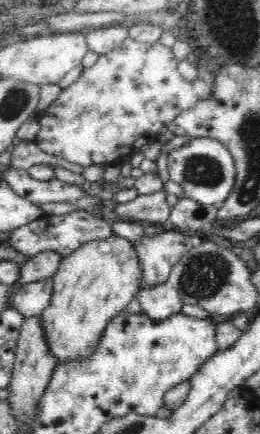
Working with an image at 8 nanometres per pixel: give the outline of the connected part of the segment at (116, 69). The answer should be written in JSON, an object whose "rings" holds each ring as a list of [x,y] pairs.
{"rings":[[[126,38],[122,41],[120,46],[112,48],[108,54],[104,54],[98,58],[98,61],[91,68],[86,68],[82,72],[81,76],[68,88],[62,89],[58,99],[53,102],[47,109],[42,111],[42,117],[40,120],[41,130],[36,136],[35,143],[42,149],[42,151],[54,156],[56,158],[64,158],[64,161],[68,161],[74,164],[80,164],[80,166],[92,166],[92,164],[101,164],[105,168],[106,165],[118,161],[122,164],[123,161],[128,161],[135,153],[140,152],[142,146],[151,144],[157,140],[161,140],[161,130],[172,123],[182,112],[188,112],[190,108],[196,106],[196,102],[200,100],[194,93],[192,83],[186,82],[180,72],[178,71],[179,60],[174,57],[171,48],[160,44],[160,41],[156,41],[152,44],[143,44],[136,40]]]}

